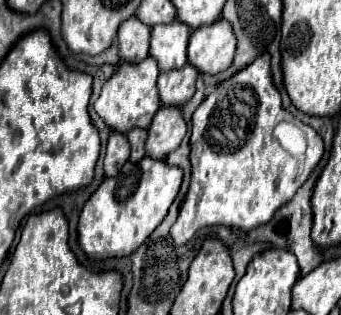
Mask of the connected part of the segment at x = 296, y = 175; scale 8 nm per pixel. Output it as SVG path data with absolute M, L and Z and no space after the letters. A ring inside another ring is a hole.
M269 53L259 55L251 65L217 85L217 89L207 95L207 99L193 113L191 185L181 205L179 217L171 227L171 237L177 245L185 245L199 229L211 225L225 225L241 231L265 225L273 217L273 213L295 195L295 191L309 179L309 175L317 167L323 155L323 141L313 128L283 109L281 95L273 85L269 63Z

